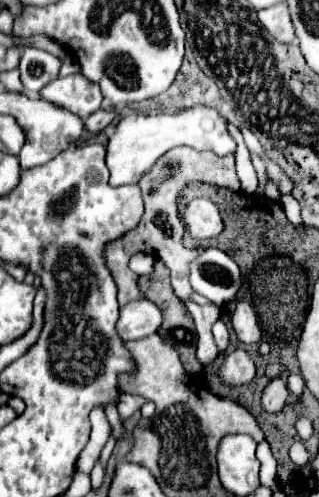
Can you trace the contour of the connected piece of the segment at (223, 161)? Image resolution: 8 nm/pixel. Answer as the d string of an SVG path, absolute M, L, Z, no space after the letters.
M174 147L172 151L168 151L156 161L156 165L138 183L144 195L144 203L146 203L146 211L140 225L134 231L128 231L124 237L106 245L106 263L118 285L120 303L130 303L136 299L136 273L130 271L128 261L138 251L146 255L154 255L154 257L158 255L158 259L170 270L170 282L176 296L184 302L190 301L193 289L189 282L189 265L192 259L196 259L198 249L186 249L182 243L186 225L178 217L178 197L182 189L194 181L210 183L216 187L228 187L230 191L234 191L240 187L236 179L238 177L236 177L236 167L234 167L234 155L218 157L212 151L196 151L192 147Z

